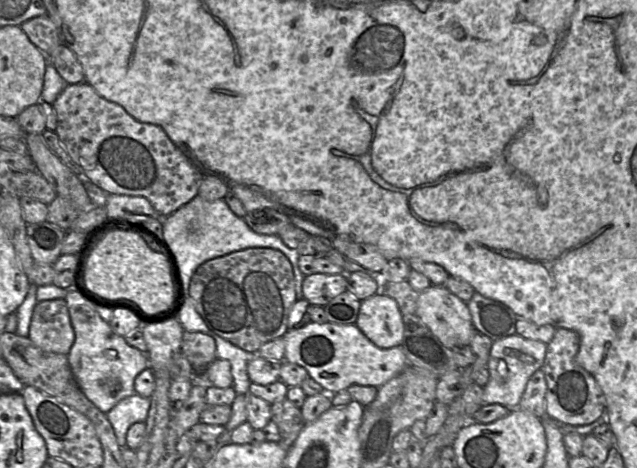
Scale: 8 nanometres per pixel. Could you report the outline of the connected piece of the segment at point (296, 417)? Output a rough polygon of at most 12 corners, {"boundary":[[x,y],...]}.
{"boundary":[[287,397],[271,405],[278,444],[291,448],[306,424]]}

